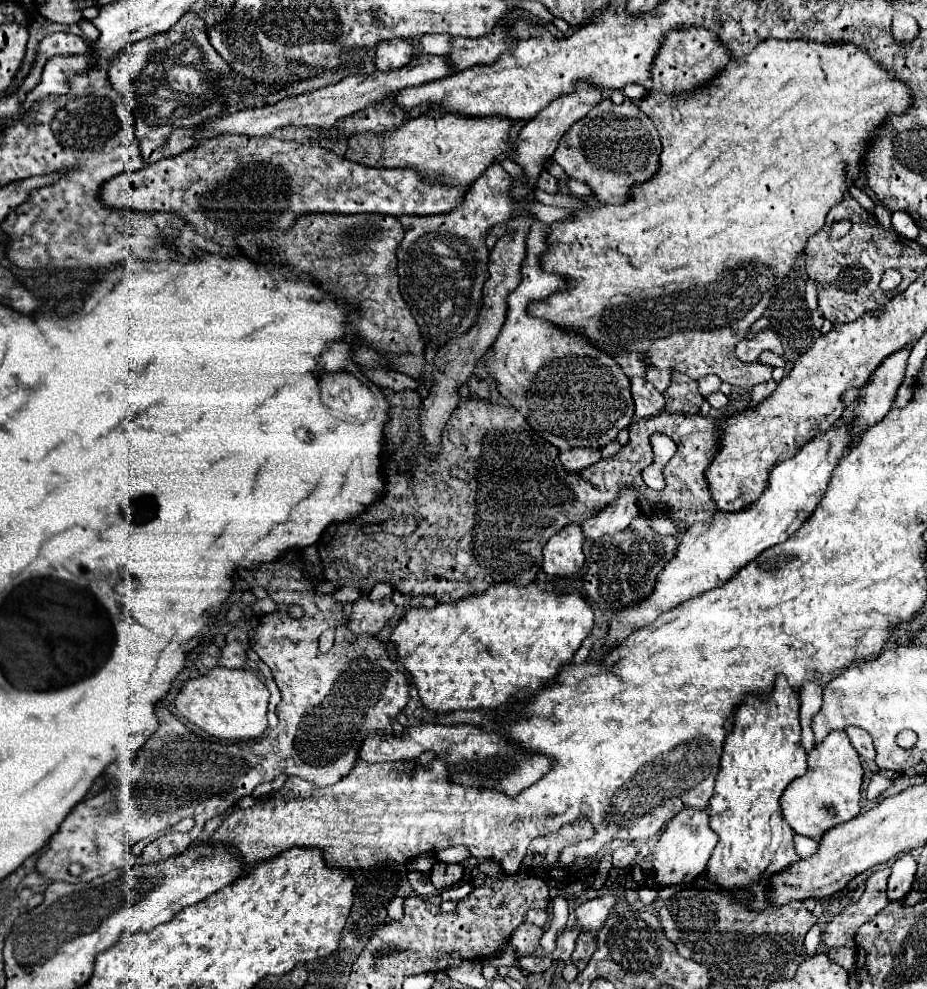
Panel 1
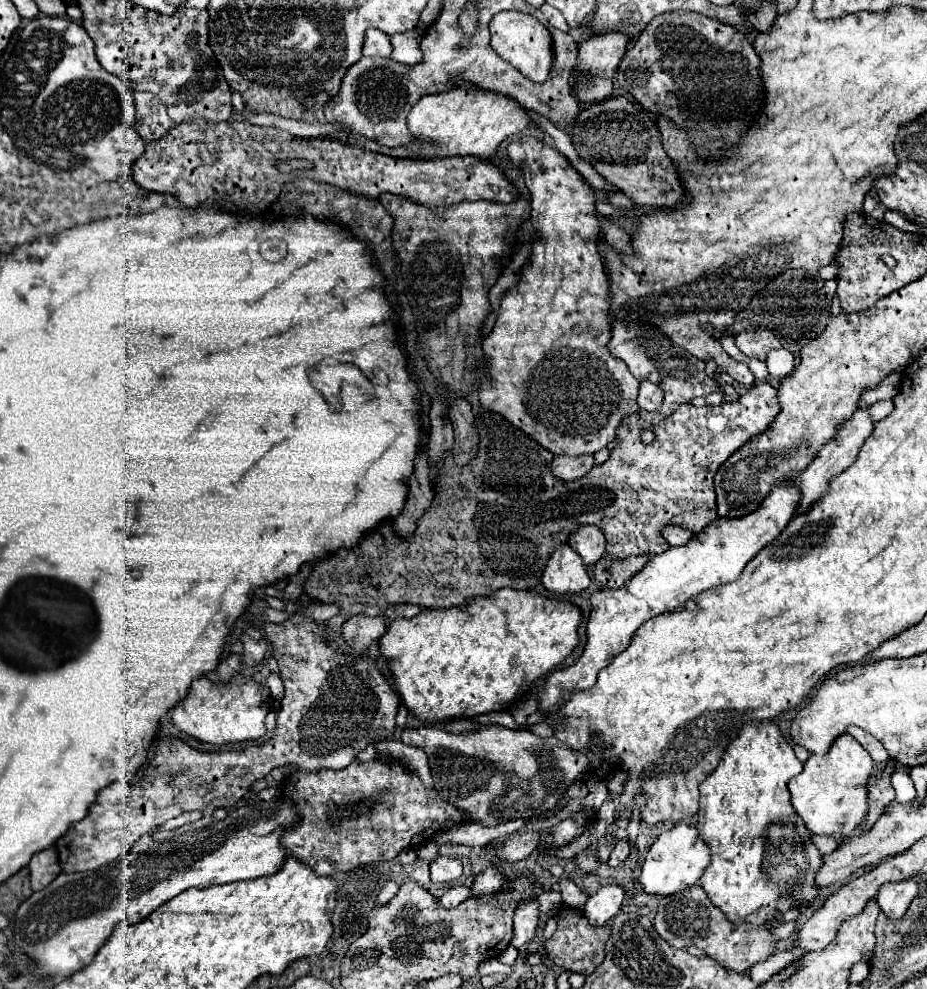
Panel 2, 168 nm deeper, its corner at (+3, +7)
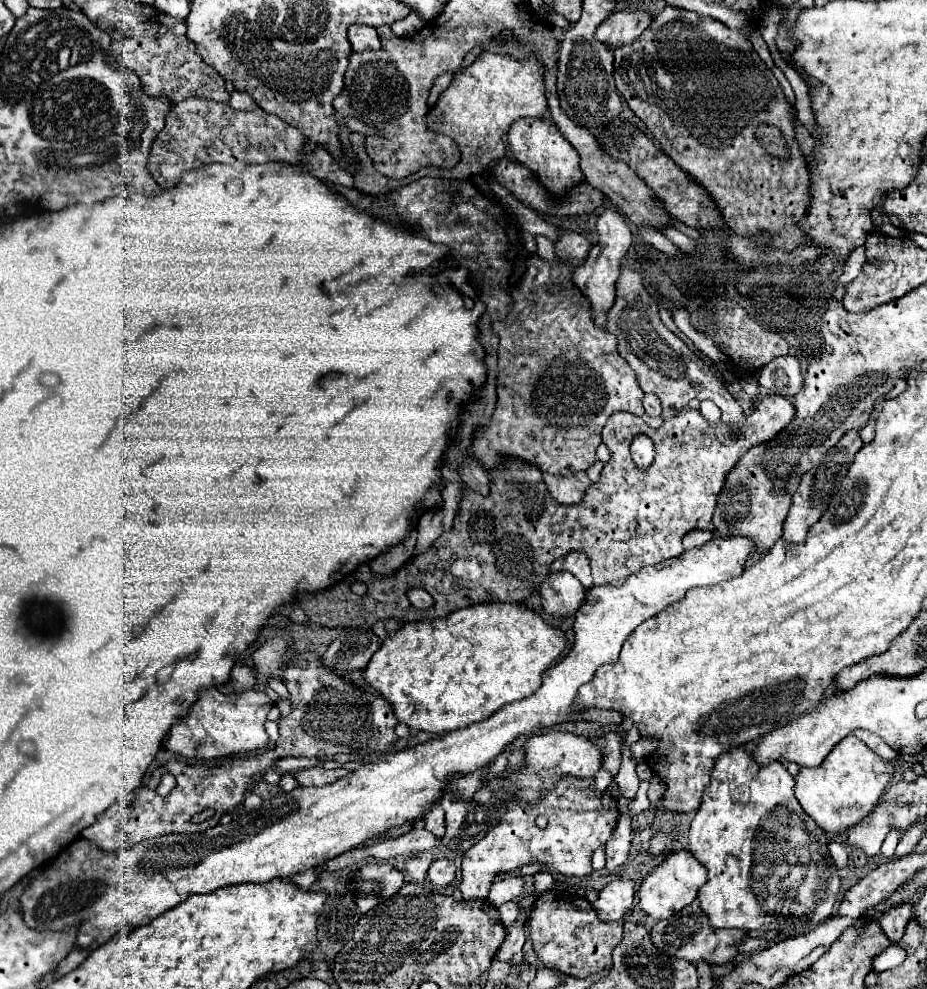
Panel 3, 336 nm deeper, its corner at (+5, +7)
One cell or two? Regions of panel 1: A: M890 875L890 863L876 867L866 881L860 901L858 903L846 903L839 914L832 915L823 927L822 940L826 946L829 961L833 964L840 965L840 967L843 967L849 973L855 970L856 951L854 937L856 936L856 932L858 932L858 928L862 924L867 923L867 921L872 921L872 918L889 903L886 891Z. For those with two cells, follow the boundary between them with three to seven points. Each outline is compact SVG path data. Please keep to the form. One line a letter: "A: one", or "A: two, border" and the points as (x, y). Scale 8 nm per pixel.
A: two, border (854, 947), (834, 945), (826, 949)

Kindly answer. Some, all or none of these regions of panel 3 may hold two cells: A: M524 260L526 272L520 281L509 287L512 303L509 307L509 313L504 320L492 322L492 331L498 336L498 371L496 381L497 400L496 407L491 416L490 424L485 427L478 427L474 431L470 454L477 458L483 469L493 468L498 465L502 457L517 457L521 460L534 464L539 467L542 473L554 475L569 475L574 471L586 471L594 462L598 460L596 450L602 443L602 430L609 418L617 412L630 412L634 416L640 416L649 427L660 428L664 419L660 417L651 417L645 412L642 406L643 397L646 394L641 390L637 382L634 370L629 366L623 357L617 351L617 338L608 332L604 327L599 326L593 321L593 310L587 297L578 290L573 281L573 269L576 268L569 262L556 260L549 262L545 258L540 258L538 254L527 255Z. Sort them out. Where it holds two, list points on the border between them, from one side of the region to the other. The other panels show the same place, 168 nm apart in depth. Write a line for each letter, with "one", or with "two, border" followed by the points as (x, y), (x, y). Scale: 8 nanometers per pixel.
A: one

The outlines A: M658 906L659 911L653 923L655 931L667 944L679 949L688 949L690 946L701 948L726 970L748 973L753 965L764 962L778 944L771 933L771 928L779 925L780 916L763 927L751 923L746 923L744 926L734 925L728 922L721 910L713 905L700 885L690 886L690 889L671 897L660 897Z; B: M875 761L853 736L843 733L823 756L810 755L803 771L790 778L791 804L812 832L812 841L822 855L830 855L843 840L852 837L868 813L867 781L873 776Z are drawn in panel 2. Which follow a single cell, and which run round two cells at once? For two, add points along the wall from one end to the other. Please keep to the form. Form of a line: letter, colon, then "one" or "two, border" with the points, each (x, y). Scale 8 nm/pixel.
A: one
B: two, border (813, 836), (815, 834), (832, 835), (842, 840)

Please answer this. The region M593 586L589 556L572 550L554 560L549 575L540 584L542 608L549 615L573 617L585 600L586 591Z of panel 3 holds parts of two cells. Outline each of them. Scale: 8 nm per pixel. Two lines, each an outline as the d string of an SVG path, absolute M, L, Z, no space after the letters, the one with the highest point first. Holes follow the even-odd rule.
M572 550L572 553L560 556L554 560L550 573L571 573L577 581L581 582L585 589L594 586L592 569L590 568L589 556L581 550Z
M566 572L549 573L538 589L542 608L556 617L573 617L585 600L586 591L573 574Z

